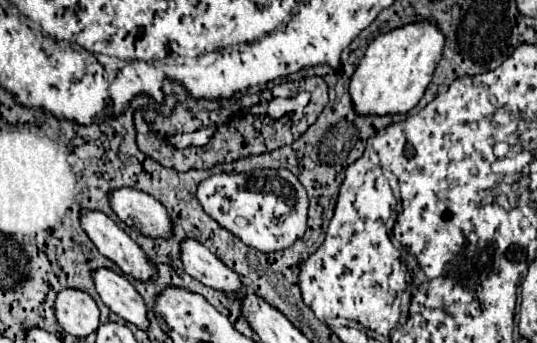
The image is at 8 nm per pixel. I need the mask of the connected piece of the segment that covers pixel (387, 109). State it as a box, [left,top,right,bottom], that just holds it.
[349,23,443,115]

